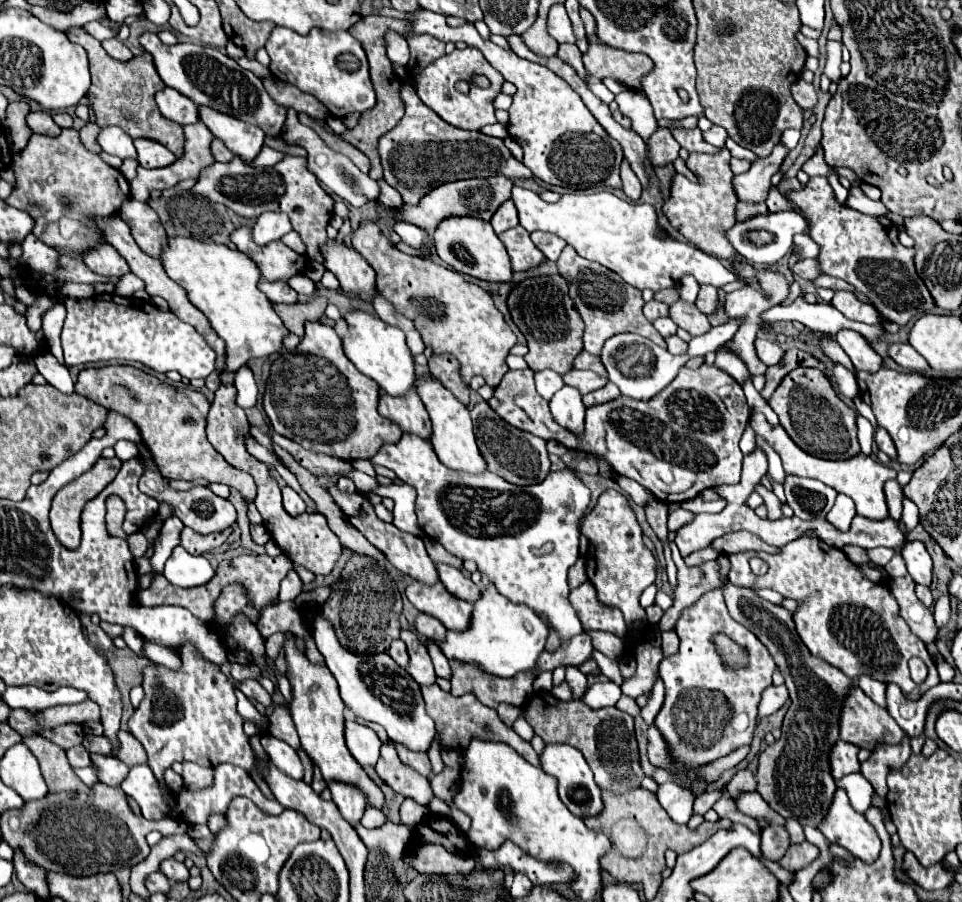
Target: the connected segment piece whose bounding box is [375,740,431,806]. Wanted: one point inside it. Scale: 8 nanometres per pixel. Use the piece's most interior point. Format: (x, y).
(403, 779)

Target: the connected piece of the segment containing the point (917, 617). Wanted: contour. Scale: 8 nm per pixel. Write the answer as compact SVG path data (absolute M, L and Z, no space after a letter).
M909 576L899 578L889 584L889 590L895 596L901 616L909 624L911 632L919 636L925 644L931 644L937 640L937 626L933 622L931 610L919 602L913 588L915 588L915 582Z

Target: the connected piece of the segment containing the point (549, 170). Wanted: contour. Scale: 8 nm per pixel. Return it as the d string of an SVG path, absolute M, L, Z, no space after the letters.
M415 10L411 12L411 18L405 22L409 24L409 32L405 32L403 38L407 38L407 34L435 34L435 38L445 42L463 40L467 46L479 48L487 58L487 62L495 70L499 70L505 80L517 86L517 94L513 96L513 104L509 108L507 132L523 148L525 152L523 164L533 172L535 178L547 184L557 184L573 190L593 188L593 186L621 188L619 166L623 160L623 150L619 142L615 142L599 126L599 122L587 110L579 94L573 92L565 80L555 76L545 66L523 60L499 48L497 44L483 40L475 30L475 26L469 22L453 28L445 22L443 14L435 14L429 10Z

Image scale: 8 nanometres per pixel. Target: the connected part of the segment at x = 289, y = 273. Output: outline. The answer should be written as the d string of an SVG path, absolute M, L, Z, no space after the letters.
M247 226L237 228L231 234L231 242L237 246L237 250L245 252L251 260L257 262L263 278L269 282L289 282L289 278L303 274L307 270L309 260L305 254L297 254L279 240L267 246L257 246L251 240L251 228Z

